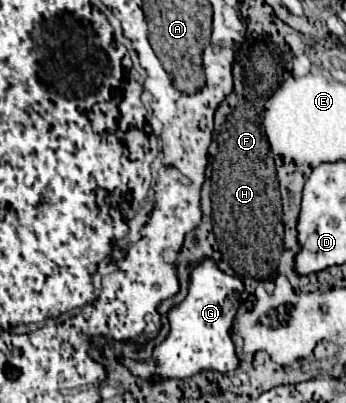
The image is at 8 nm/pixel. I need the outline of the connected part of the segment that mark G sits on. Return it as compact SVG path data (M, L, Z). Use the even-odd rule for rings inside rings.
M203 259L191 273L187 299L169 311L171 331L167 339L161 345L157 345L153 361L137 363L131 359L123 359L123 363L129 367L133 375L139 375L145 381L151 381L153 373L157 373L161 379L169 377L183 379L205 369L213 369L219 373L233 371L237 367L237 357L233 341L229 337L229 327L239 309L241 291L243 291L241 279L225 275L213 261Z

